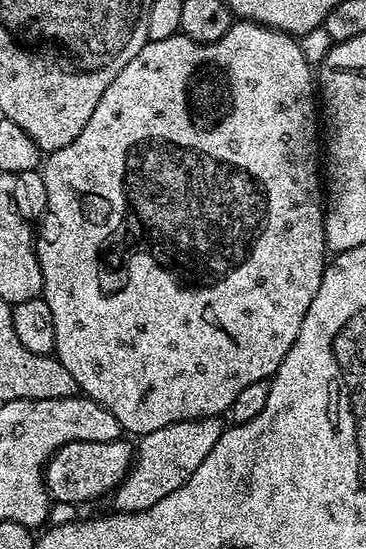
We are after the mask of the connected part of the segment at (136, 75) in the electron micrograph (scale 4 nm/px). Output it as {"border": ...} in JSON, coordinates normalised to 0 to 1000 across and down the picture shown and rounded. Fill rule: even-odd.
{"border":[[[648,38],[648,40],[639,40],[639,46],[637,46],[637,51],[634,51],[634,53],[628,53],[628,56],[626,56],[626,58],[620,58],[620,62],[617,62],[617,64],[612,64],[612,66],[609,66],[609,67],[598,67],[598,75],[587,75],[587,77],[585,77],[585,78],[536,78],[536,77],[533,77],[533,75],[522,75],[522,73],[519,73],[519,71],[514,71],[514,69],[511,69],[511,66],[505,66],[505,64],[497,64],[497,62],[492,62],[492,60],[486,60],[486,62],[478,62],[478,64],[470,64],[470,66],[467,66],[467,67],[456,67],[456,75],[407,75],[407,77],[404,77],[404,78],[396,78],[396,80],[393,80],[393,82],[391,82],[391,89],[380,89],[380,97],[369,97],[369,104],[358,104],[358,111],[347,111],[347,118],[344,118],[344,120],[342,120],[342,122],[339,122],[339,124],[336,124],[336,128],[331,128],[331,129],[328,129],[328,133],[325,133],[325,140],[314,140],[314,148],[303,148],[303,155],[292,155],[292,169],[281,169],[281,177],[270,177],[270,191],[260,191],[260,206],[249,206],[249,220],[238,220],[238,228],[227,228],[227,242],[216,242],[216,250],[205,250],[205,257],[194,257],[194,264],[172,264],[172,271],[161,271],[161,273],[158,273],[158,275],[148,275],[148,277],[142,277],[142,281],[137,281],[137,282],[134,282],[134,284],[131,284],[131,288],[126,288],[126,290],[123,290],[123,291],[120,291],[120,297],[117,297],[117,317],[120,317],[120,321],[123,321],[123,342],[126,342],[126,344],[128,344],[128,373],[126,373],[126,375],[123,375],[123,388],[120,388],[120,392],[115,392],[115,393],[112,393],[112,397],[109,397],[109,401],[107,401],[107,412],[104,412],[104,413],[101,413],[101,415],[98,415],[98,421],[96,421],[96,448],[98,448],[98,454],[101,454],[101,474],[104,474],[104,475],[107,475],[107,483],[109,483],[109,485],[112,485],[112,495],[115,495],[115,497],[117,497],[117,541],[120,541],[120,543],[123,543],[123,546],[126,546],[126,548],[128,548],[128,556],[139,556],[139,577],[150,577],[150,652],[153,652],[153,654],[158,654],[158,656],[161,656],[161,659],[164,659],[164,661],[167,661],[167,663],[169,663],[169,665],[172,665],[172,672],[183,672],[183,679],[194,679],[194,687],[205,687],[205,694],[208,694],[208,696],[210,696],[210,710],[213,710],[213,714],[219,714],[219,718],[224,718],[224,719],[230,719],[230,721],[232,721],[232,725],[235,725],[235,727],[246,727],[246,729],[249,729],[249,730],[260,730],[260,732],[262,732],[262,734],[268,734],[268,736],[270,736],[270,738],[281,738],[281,745],[292,745],[292,749],[295,749],[295,750],[298,750],[298,752],[303,752],[303,756],[306,756],[306,758],[309,758],[309,760],[314,760],[314,763],[317,763],[317,765],[320,765],[320,767],[325,767],[325,770],[328,770],[328,774],[331,774],[331,783],[333,783],[333,787],[342,787],[342,789],[350,789],[350,791],[352,791],[352,785],[355,785],[355,789],[358,789],[358,791],[363,791],[363,792],[366,792],[366,796],[383,796],[383,794],[388,794],[388,792],[399,792],[399,791],[402,791],[402,789],[423,789],[423,781],[445,781],[445,774],[467,774],[467,772],[470,772],[470,770],[508,770],[508,769],[511,769],[511,765],[516,765],[516,763],[579,763],[579,761],[585,761],[585,760],[604,760],[604,758],[612,758],[612,754],[609,754],[609,752],[612,752],[612,749],[615,749],[615,754],[617,754],[617,750],[623,750],[623,749],[626,749],[626,747],[628,747],[628,743],[634,743],[634,740],[637,740],[637,732],[639,732],[639,730],[642,730],[642,723],[653,723],[653,716],[664,716],[664,709],[675,709],[675,701],[697,701],[697,694],[719,694],[719,692],[721,692],[721,690],[735,690],[735,689],[738,689],[738,687],[743,687],[743,685],[749,685],[749,683],[754,683],[754,681],[757,681],[757,674],[760,674],[760,672],[762,672],[762,665],[765,665],[765,663],[768,663],[768,659],[770,659],[770,658],[773,658],[773,650],[784,650],[784,643],[787,643],[787,641],[790,641],[790,638],[792,638],[792,636],[795,636],[795,628],[806,628],[806,614],[809,614],[809,612],[811,612],[811,608],[814,608],[814,607],[817,607],[817,592],[828,592],[828,577],[839,577],[839,563],[850,563],[850,548],[861,548],[861,534],[872,534],[872,526],[874,526],[874,525],[877,525],[877,514],[880,514],[880,512],[883,512],[883,497],[885,497],[885,495],[888,495],[888,490],[891,490],[891,485],[893,485],[893,452],[891,452],[891,448],[888,448],[888,379],[885,379],[885,375],[883,375],[883,326],[880,326],[880,321],[877,321],[877,319],[874,319],[874,317],[872,317],[872,290],[869,290],[869,297],[866,297],[866,239],[869,239],[869,246],[872,246],[872,224],[869,224],[869,231],[866,231],[866,195],[863,195],[863,193],[866,193],[866,195],[869,195],[869,189],[866,189],[866,188],[863,188],[863,186],[861,186],[861,129],[858,129],[858,124],[855,124],[855,122],[852,122],[852,120],[850,120],[850,117],[847,117],[847,115],[844,115],[844,113],[842,113],[842,111],[839,111],[839,106],[833,106],[833,102],[831,102],[831,100],[828,100],[828,89],[822,89],[822,87],[820,87],[820,82],[817,82],[817,77],[814,77],[814,73],[811,73],[811,71],[809,71],[809,69],[803,69],[803,66],[798,66],[798,64],[784,64],[784,62],[779,62],[779,58],[776,58],[776,56],[757,56],[757,55],[754,55],[754,53],[749,53],[749,51],[746,51],[746,49],[721,49],[721,46],[719,46],[719,44],[713,44],[713,42],[683,42],[683,40],[678,40],[678,38]]]}

